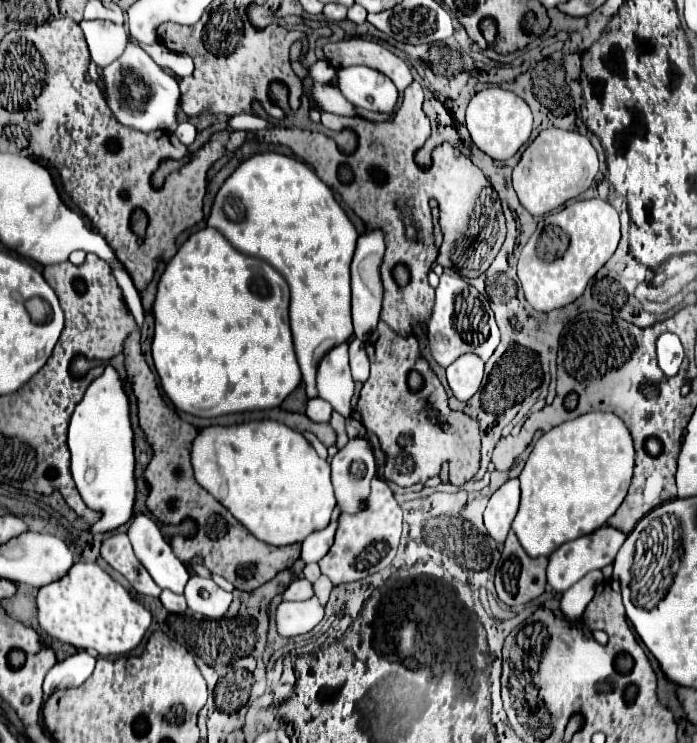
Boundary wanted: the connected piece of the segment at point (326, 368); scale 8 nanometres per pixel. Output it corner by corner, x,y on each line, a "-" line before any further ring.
340,344
332,348
316,372
316,388
318,396
328,400
338,414
350,416
350,398
354,392
354,380
350,376
348,366
348,344

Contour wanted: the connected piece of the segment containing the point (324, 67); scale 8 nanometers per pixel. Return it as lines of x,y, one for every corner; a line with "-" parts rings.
318,60
316,64
312,64
308,68
308,76
314,80
314,82
332,82
334,76
336,76
336,70
326,62
326,60

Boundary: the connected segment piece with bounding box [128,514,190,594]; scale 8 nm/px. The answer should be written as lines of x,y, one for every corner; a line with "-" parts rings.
136,514
128,522
128,538
134,546
138,560
150,572
152,580
160,588
168,588
176,594
182,594
190,578
190,572
174,556
170,544
164,540
154,520
150,520
144,514

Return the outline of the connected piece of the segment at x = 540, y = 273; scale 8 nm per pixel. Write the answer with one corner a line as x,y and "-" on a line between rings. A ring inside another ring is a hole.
598,198
578,200
572,204
566,204
558,212
542,216
538,222
538,230
530,236
530,240
524,246
520,260
518,260
518,280
524,290
526,302
538,312
550,312
550,310
556,310
556,308
562,308
562,306
574,302
578,296
582,296
586,284
594,278
594,274
614,254
618,240
620,240
618,212
608,202
598,200

